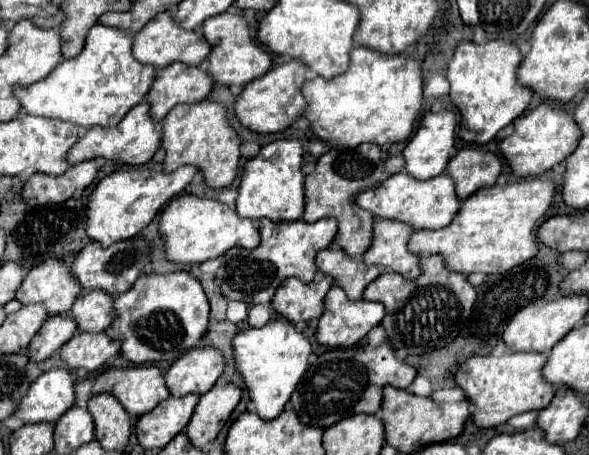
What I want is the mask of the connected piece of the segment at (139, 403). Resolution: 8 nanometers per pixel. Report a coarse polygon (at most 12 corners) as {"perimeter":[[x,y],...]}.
{"perimeter":[[158,367],[106,369],[92,395],[114,395],[134,417],[168,399]]}

